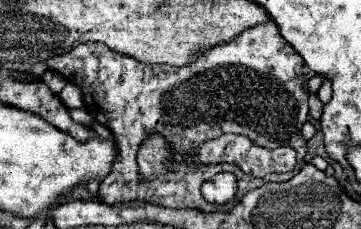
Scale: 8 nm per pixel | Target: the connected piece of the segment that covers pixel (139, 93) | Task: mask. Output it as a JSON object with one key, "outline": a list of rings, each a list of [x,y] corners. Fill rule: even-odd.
{"outline":[[[264,22],[264,24],[256,24],[256,26],[248,28],[236,40],[222,44],[222,46],[214,46],[212,50],[202,54],[196,62],[182,66],[182,68],[166,66],[166,64],[138,62],[130,56],[112,52],[104,44],[94,44],[94,42],[78,44],[68,54],[52,56],[46,60],[46,66],[50,70],[58,72],[60,76],[64,76],[66,82],[76,84],[82,90],[84,108],[88,112],[92,110],[94,118],[98,122],[106,124],[110,128],[110,132],[114,134],[118,154],[114,158],[112,172],[102,180],[100,190],[98,190],[98,198],[104,204],[132,202],[132,198],[134,198],[134,200],[142,200],[142,202],[158,204],[158,206],[166,206],[166,208],[196,208],[202,212],[214,212],[214,208],[220,208],[222,212],[226,212],[228,206],[232,206],[234,200],[240,200],[246,192],[250,192],[266,182],[286,182],[292,178],[288,174],[268,174],[264,178],[254,178],[254,176],[244,174],[238,166],[230,166],[230,164],[194,168],[194,166],[182,164],[182,158],[178,158],[178,162],[172,162],[170,172],[166,172],[154,180],[146,180],[146,178],[138,176],[140,172],[138,172],[138,164],[136,164],[136,154],[138,154],[138,148],[142,146],[142,142],[150,134],[162,134],[172,146],[198,146],[204,140],[218,138],[220,134],[244,134],[254,144],[268,148],[268,150],[274,150],[278,146],[294,148],[296,156],[298,156],[298,164],[304,166],[306,142],[304,142],[300,130],[302,130],[302,124],[308,120],[308,96],[310,96],[310,92],[306,88],[306,78],[304,78],[304,60],[280,36],[278,28],[272,22]],[[218,172],[232,172],[238,182],[236,196],[224,206],[216,206],[216,204],[206,202],[200,192],[200,186]]]}

